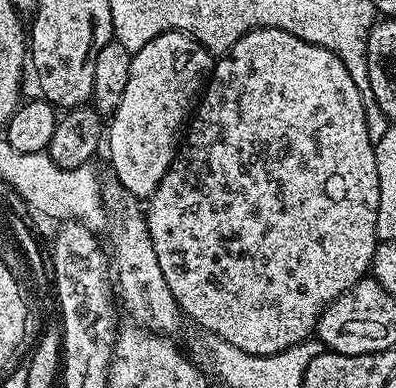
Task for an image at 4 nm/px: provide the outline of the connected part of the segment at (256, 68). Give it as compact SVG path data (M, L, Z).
M251 29L249 32L244 33L226 53L220 54L216 58L211 70L211 76L208 78L207 84L195 106L195 112L192 114L191 120L183 133L184 141L186 139L187 141L182 153L181 150L179 153L179 159L182 159L182 161L181 176L177 179L177 186L169 187L165 190L162 188L159 192L150 194L147 199L147 208L144 210L145 222L149 228L153 250L155 251L155 256L159 259L159 267L163 270L163 279L167 279L167 287L171 287L171 295L175 295L177 306L181 309L182 314L188 320L190 317L198 325L198 330L219 335L219 339L225 339L232 346L239 347L239 351L250 353L253 356L275 355L279 351L287 351L287 347L297 345L301 341L310 340L314 336L321 313L337 297L343 296L358 280L370 272L373 257L379 252L379 240L376 235L376 216L379 210L379 178L375 169L375 151L373 149L375 141L372 136L369 138L369 121L365 118L365 109L367 109L367 102L359 95L359 87L355 87L355 79L351 79L347 67L341 60L331 51L327 51L315 43L307 43L282 29Z

